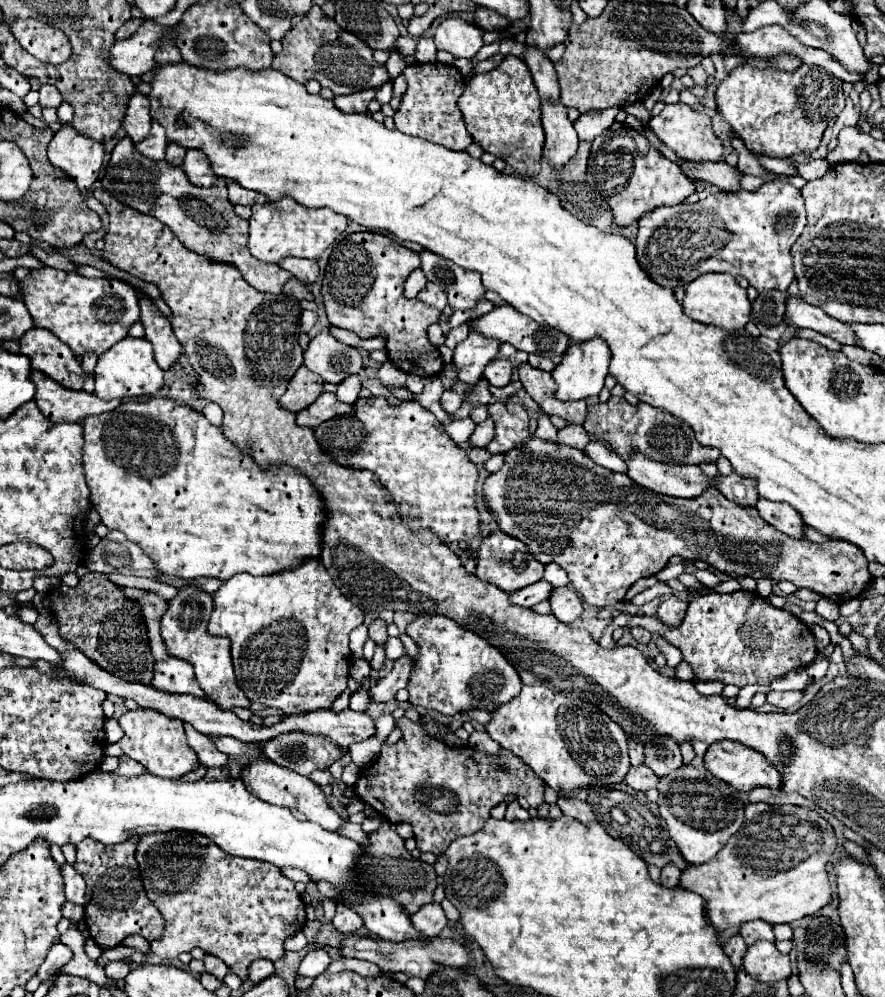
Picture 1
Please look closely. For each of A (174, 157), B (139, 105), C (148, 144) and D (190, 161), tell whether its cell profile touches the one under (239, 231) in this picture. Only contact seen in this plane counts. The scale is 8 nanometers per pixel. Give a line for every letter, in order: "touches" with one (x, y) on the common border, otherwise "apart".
A: touches (171, 163)
B: touches (131, 138)
C: touches (146, 155)
D: touches (195, 184)

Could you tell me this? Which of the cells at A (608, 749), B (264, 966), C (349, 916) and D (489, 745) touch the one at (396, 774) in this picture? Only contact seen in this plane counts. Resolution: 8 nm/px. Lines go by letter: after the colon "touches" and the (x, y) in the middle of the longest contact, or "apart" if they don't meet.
A: touches (525, 763)
B: apart
C: apart
D: touches (484, 751)

